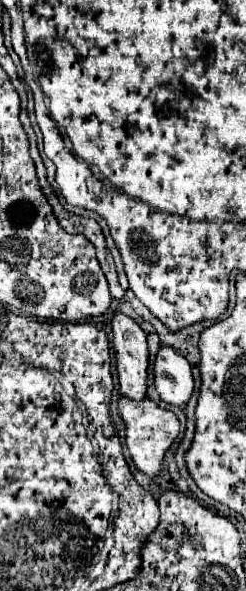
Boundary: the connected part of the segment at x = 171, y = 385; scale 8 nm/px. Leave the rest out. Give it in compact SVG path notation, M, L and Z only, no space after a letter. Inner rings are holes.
M162 346L154 364L154 382L160 398L166 404L186 408L192 390L194 378L190 372L190 364L178 350L170 346Z

